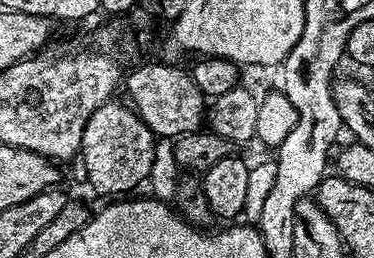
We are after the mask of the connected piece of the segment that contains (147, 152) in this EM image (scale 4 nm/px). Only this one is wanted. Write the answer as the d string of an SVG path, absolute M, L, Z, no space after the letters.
M110 100L101 108L93 112L93 116L89 118L84 126L81 150L79 160L83 162L83 170L87 178L88 184L101 196L113 198L123 196L129 193L133 188L142 184L148 179L155 160L154 148L157 138L150 132L150 129L143 124L142 120L132 107L119 104L117 100Z

